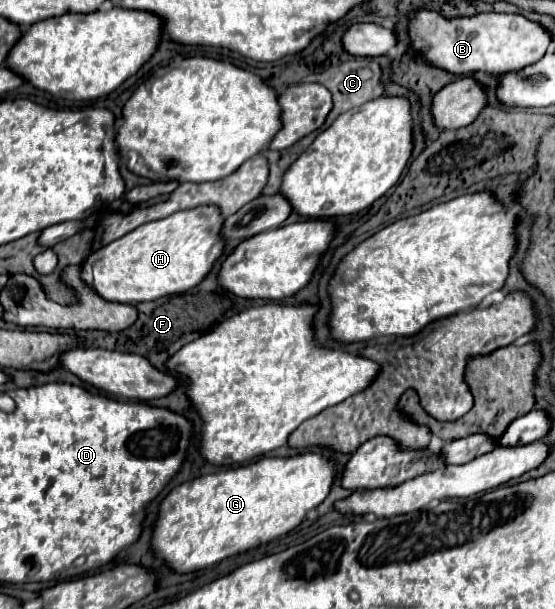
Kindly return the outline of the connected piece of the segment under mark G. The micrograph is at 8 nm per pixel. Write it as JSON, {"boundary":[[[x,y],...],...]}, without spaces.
{"boundary":[[[301,453],[293,457],[265,457],[237,469],[219,471],[213,475],[197,477],[193,483],[183,483],[171,489],[159,507],[159,519],[155,523],[153,547],[155,555],[169,563],[177,573],[199,571],[219,563],[231,555],[249,551],[263,543],[269,543],[289,531],[293,531],[307,517],[311,509],[325,501],[337,475],[337,461],[323,457],[321,453]]]}

